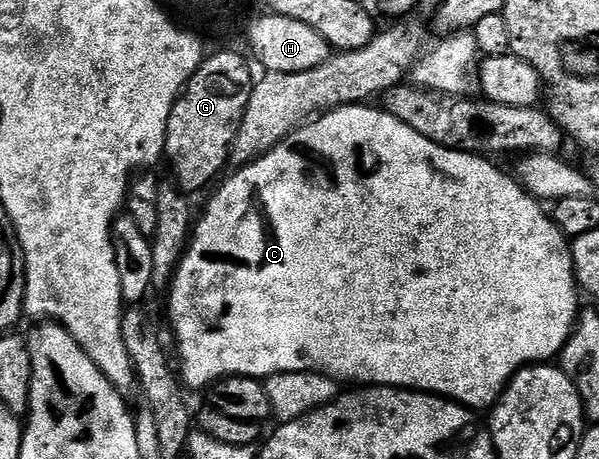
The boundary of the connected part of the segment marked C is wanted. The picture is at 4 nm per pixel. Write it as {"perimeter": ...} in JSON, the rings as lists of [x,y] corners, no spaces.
{"perimeter":[[[350,104],[339,106],[336,110],[327,110],[324,114],[308,121],[295,133],[284,138],[273,150],[261,155],[254,162],[244,163],[237,171],[216,187],[217,195],[205,206],[205,211],[200,211],[196,219],[189,247],[185,249],[185,255],[181,257],[181,263],[177,265],[177,271],[170,284],[167,297],[169,297],[169,318],[173,321],[173,334],[177,337],[177,354],[181,357],[179,362],[179,374],[186,387],[204,391],[212,387],[213,383],[222,378],[270,378],[272,374],[286,374],[287,372],[315,372],[325,374],[328,378],[337,379],[338,383],[353,382],[349,384],[364,384],[370,386],[396,386],[403,390],[415,390],[426,394],[436,394],[442,398],[448,398],[460,402],[466,408],[472,408],[475,403],[481,402],[486,408],[496,406],[501,398],[501,393],[508,386],[510,378],[515,377],[525,366],[545,364],[556,359],[567,340],[573,334],[573,327],[577,324],[579,305],[577,306],[577,276],[573,273],[573,252],[570,239],[553,223],[552,217],[547,213],[546,207],[537,198],[526,190],[520,181],[512,174],[504,174],[493,162],[488,162],[488,157],[477,152],[467,150],[452,150],[446,146],[435,144],[427,140],[427,136],[419,136],[415,128],[403,124],[395,116],[391,116],[383,108],[377,110],[373,104]]]}

